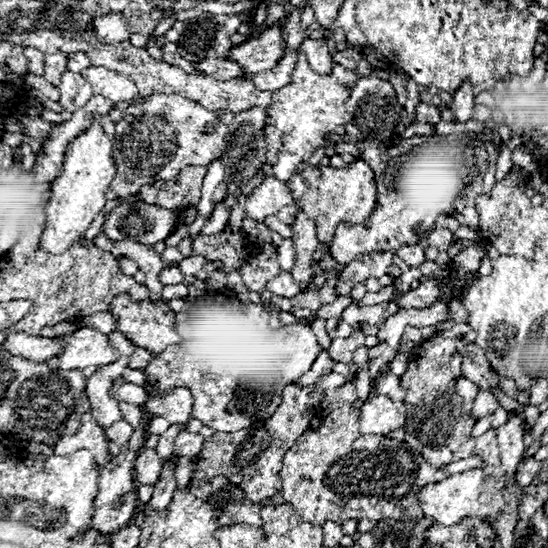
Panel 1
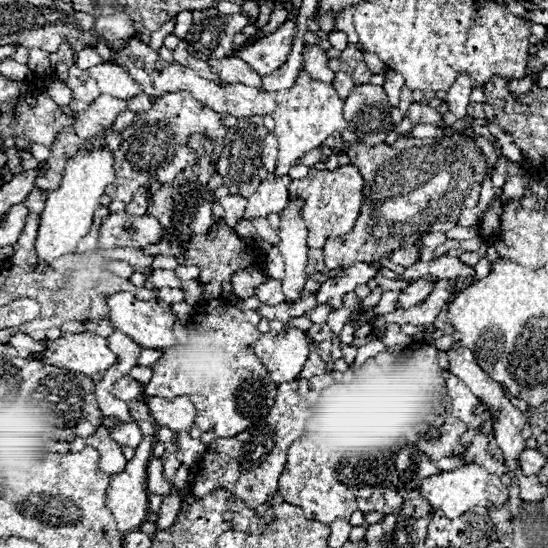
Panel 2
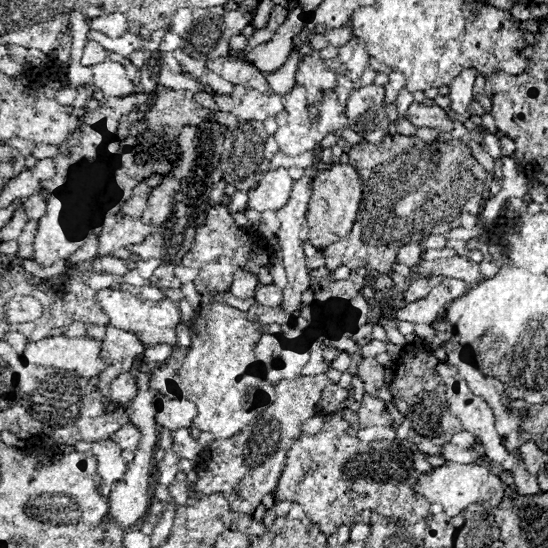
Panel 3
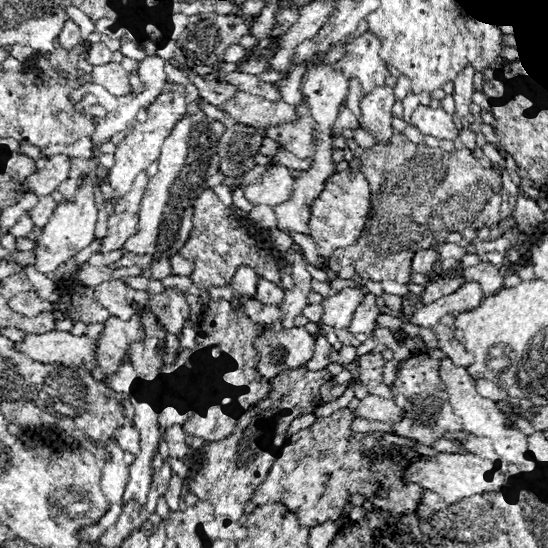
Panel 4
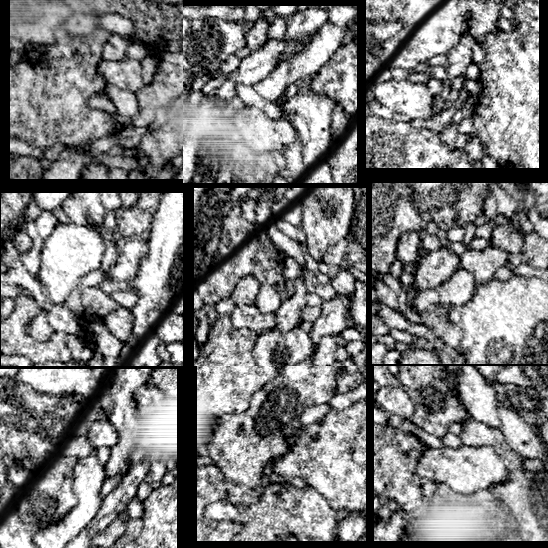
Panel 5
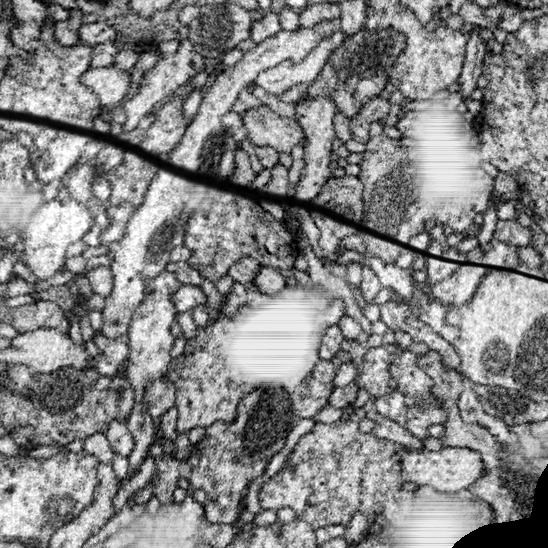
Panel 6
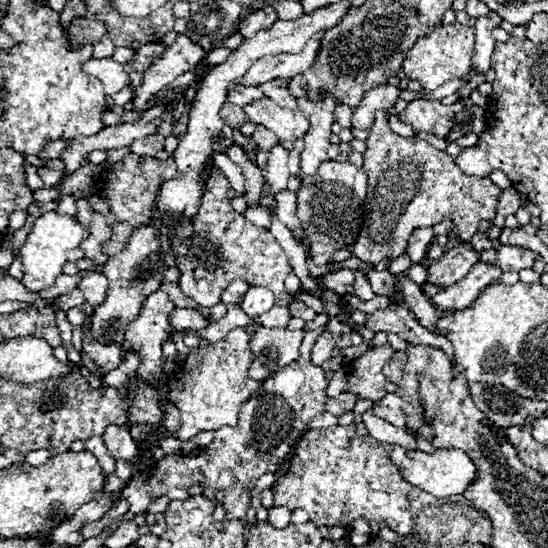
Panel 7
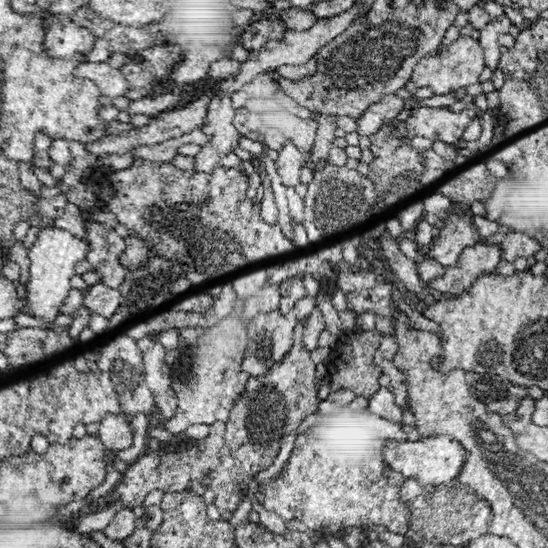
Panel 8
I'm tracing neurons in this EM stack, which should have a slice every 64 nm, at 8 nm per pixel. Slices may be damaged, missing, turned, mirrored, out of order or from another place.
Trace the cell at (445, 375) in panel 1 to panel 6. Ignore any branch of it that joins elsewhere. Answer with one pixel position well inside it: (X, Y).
(424, 411)

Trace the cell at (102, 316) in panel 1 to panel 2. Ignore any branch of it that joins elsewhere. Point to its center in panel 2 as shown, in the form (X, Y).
(104, 328)

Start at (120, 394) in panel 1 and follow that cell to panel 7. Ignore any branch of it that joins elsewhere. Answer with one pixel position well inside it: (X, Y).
(107, 358)

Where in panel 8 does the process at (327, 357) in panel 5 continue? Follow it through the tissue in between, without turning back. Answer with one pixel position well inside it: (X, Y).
(314, 326)

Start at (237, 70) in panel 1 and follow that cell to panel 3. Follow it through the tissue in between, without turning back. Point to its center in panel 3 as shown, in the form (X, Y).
(236, 71)

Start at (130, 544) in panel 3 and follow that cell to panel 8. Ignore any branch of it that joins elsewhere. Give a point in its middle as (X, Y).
(124, 524)

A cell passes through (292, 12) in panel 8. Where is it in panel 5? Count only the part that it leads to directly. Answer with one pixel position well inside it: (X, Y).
(277, 28)

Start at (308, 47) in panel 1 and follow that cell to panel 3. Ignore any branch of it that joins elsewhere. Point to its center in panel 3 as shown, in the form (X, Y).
(313, 73)

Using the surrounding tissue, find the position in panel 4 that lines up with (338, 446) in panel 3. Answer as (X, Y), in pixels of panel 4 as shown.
(330, 438)

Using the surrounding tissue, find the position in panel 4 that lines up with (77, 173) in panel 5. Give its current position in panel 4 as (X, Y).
(71, 173)

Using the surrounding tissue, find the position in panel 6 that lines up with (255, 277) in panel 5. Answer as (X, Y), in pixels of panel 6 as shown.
(259, 257)

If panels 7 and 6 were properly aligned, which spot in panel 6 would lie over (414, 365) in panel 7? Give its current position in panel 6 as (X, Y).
(418, 363)

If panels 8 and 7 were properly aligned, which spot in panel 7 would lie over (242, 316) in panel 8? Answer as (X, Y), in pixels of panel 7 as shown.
(246, 329)

